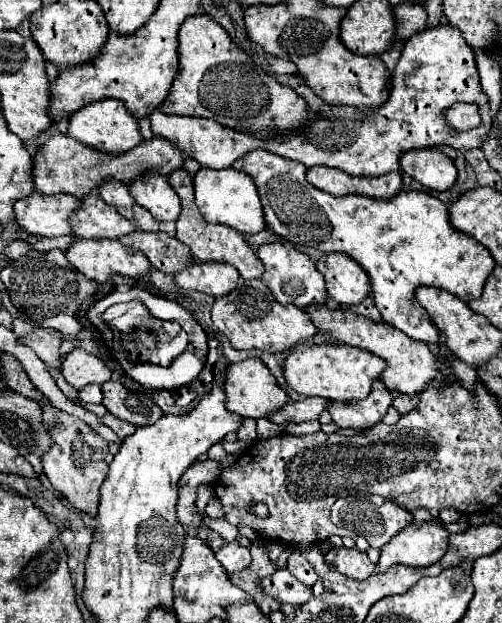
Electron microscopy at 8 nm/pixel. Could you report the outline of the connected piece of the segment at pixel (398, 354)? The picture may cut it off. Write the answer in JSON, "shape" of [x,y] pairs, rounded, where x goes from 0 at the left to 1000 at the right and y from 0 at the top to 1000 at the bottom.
{"shape":[[[616,490],[608,493],[608,502],[620,509],[624,522],[659,547],[659,551],[683,551],[703,554],[715,560],[727,560],[743,570],[755,570],[771,589],[759,599],[759,612],[775,628],[795,628],[815,637],[831,634],[851,621],[859,605],[867,605],[867,570],[847,551],[815,544],[803,531],[771,522],[771,518],[747,518],[723,506],[707,506],[695,496],[659,496],[651,490]]]}

